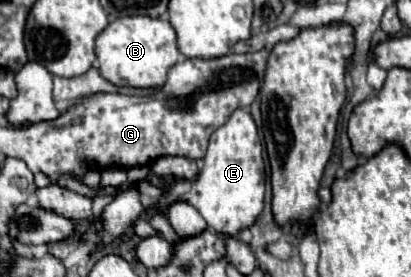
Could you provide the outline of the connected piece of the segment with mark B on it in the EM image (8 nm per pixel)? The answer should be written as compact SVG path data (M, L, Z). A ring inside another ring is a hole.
M123 16L111 22L95 40L99 72L117 86L151 88L163 86L169 68L179 60L175 30L167 18Z

